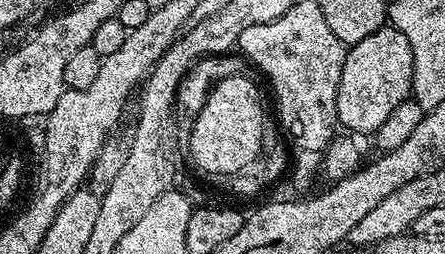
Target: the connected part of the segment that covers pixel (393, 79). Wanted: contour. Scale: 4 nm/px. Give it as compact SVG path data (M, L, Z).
M385 26L374 30L370 38L362 38L362 42L351 45L345 51L344 65L342 66L342 78L338 82L338 102L336 103L336 119L344 124L352 132L368 132L375 134L378 126L386 122L398 102L409 99L412 96L412 75L414 74L414 54L410 50L410 41L402 30Z

